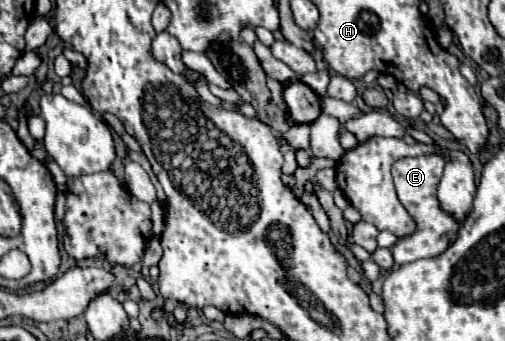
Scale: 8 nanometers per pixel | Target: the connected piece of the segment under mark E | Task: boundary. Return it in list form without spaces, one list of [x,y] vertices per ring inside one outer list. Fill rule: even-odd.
[[[430,153],[430,155],[420,155],[420,157],[404,157],[404,159],[394,161],[392,165],[391,173],[396,191],[398,191],[398,199],[416,223],[416,231],[408,237],[398,239],[398,243],[392,247],[392,255],[398,265],[406,265],[424,257],[426,259],[438,257],[452,245],[452,239],[456,239],[460,221],[454,215],[446,213],[440,207],[440,201],[436,197],[436,187],[442,177],[442,169],[448,161],[452,161],[452,157],[446,153]]]

